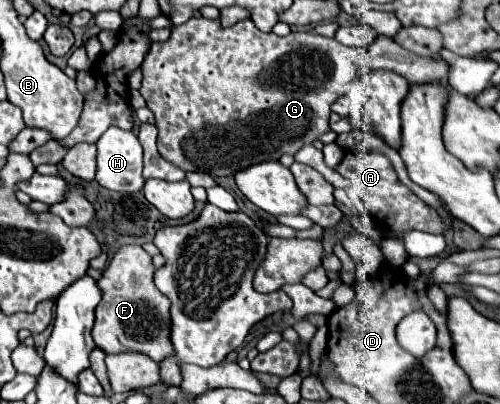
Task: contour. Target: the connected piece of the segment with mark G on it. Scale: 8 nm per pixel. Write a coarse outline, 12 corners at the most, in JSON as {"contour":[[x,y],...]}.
{"contour":[[193,16],[153,42],[159,154],[233,176],[329,132],[363,70],[447,62]]}

